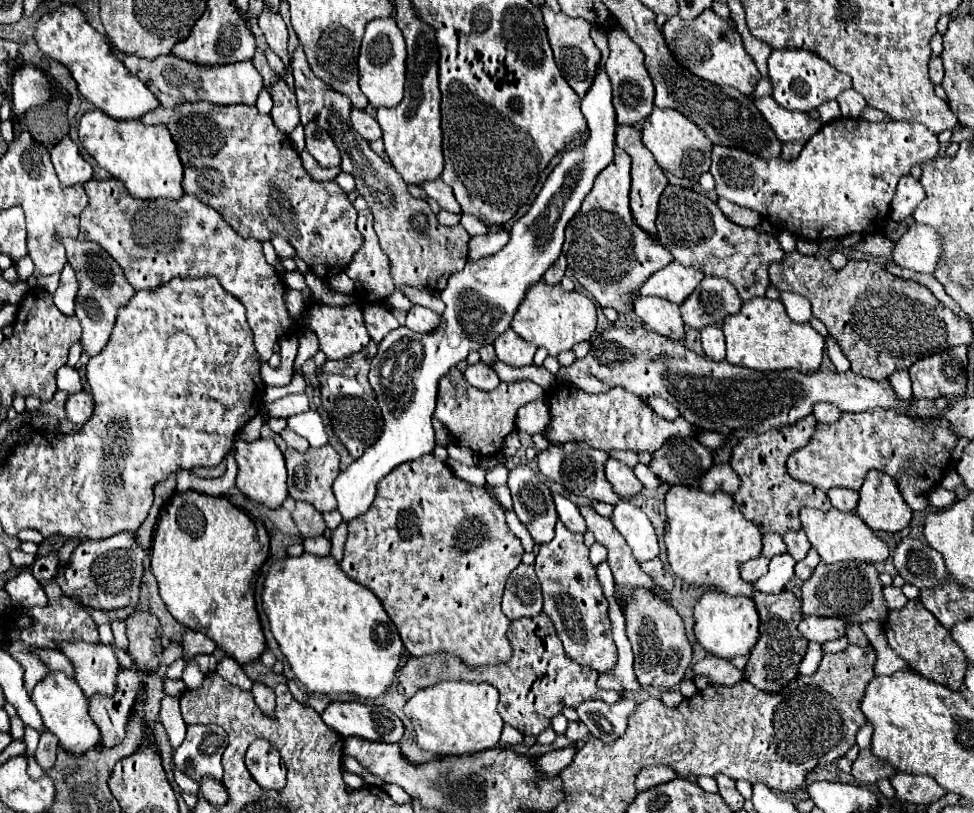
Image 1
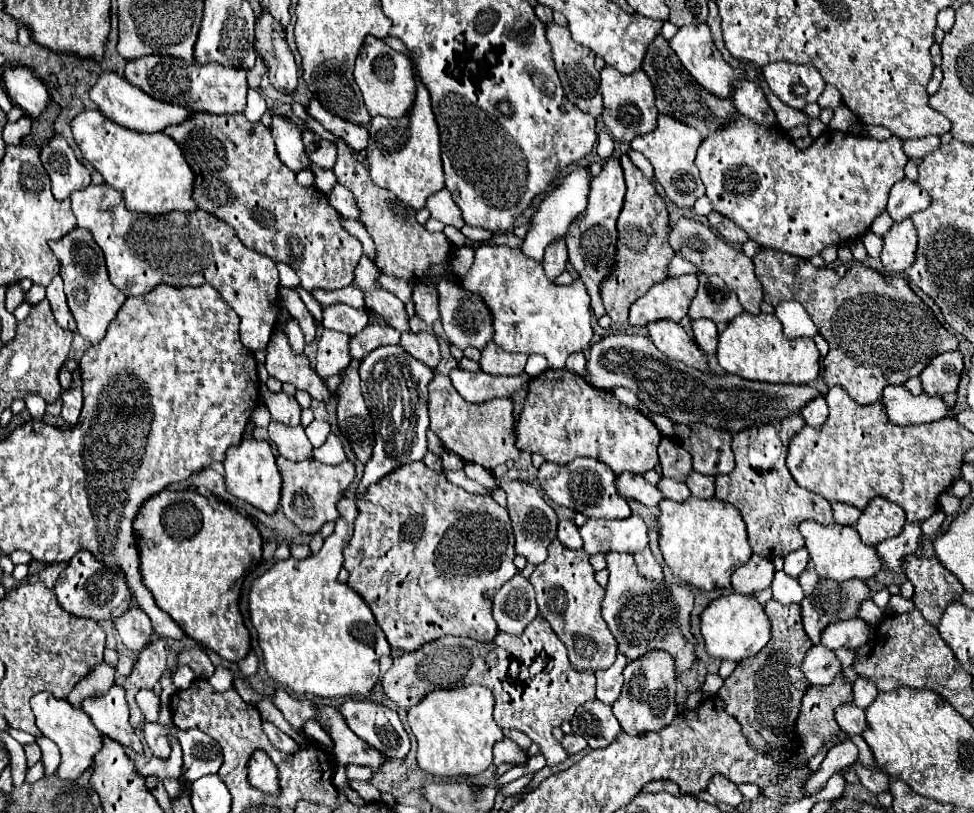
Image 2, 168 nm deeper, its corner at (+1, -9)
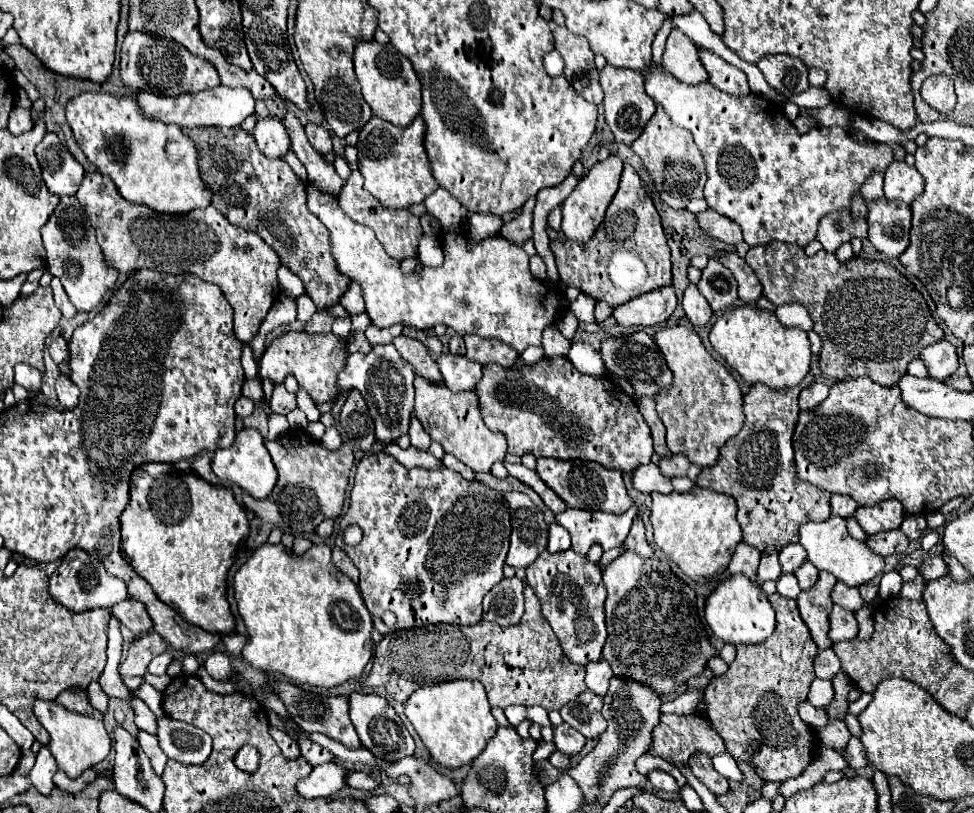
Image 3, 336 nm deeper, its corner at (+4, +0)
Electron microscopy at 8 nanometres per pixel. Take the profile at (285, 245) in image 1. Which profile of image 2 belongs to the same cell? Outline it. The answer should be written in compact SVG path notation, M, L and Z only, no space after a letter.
M277 265L277 269L279 269L279 277L281 277L281 287L295 291L299 287L297 273L289 265Z

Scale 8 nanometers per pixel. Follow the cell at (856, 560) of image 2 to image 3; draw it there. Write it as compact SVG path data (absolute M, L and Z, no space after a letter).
M830 516L826 522L806 522L800 526L800 544L808 552L808 560L818 568L834 574L846 586L862 586L872 582L878 574L882 574L884 558L872 552L864 542L854 540L848 534L846 520L840 516Z

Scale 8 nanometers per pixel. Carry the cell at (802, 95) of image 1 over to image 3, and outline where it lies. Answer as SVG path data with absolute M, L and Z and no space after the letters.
M772 54L764 56L758 62L758 68L762 70L770 88L784 96L806 92L810 88L808 66L800 58L788 54Z

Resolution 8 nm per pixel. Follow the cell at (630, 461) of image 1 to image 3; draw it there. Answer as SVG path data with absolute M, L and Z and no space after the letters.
M674 454L670 460L668 458L662 458L660 460L660 470L666 478L674 478L674 476L686 476L690 478L692 482L696 482L698 474L700 474L700 468L696 464L692 464L686 456L680 456L680 454Z

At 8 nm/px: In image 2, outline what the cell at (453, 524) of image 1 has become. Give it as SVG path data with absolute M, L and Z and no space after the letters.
M415 461L369 485L359 497L357 509L355 533L343 549L343 567L349 571L347 585L371 607L393 649L415 651L443 635L493 641L497 625L491 617L491 599L517 573L513 565L513 527L505 507L497 505L489 495L475 495L449 483L443 473Z

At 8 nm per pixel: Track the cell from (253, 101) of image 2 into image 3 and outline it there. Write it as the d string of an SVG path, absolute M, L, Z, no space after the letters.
M218 86L210 90L202 90L198 94L180 94L180 96L156 96L150 92L136 92L136 104L148 118L160 120L164 124L176 124L184 128L196 126L240 126L246 116L254 112L254 96L248 94L246 88L228 88Z

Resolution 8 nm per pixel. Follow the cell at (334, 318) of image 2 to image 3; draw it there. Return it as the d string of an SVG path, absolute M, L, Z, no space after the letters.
M340 316L340 318L336 318L336 322L334 322L334 326L332 326L332 332L336 334L336 336L342 336L342 338L346 338L348 334L350 334L350 316Z

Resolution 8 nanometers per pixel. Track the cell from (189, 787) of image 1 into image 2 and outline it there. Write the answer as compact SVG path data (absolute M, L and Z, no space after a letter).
M169 737L171 739L171 755L167 761L159 761L157 757L153 757L143 769L137 769L137 773L141 777L147 777L151 773L159 775L159 779L165 779L165 777L177 777L181 779L181 745L177 741L177 737Z

